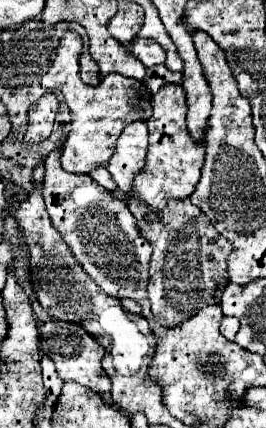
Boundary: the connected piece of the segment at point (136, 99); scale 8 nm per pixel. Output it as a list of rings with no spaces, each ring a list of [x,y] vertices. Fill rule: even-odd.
[[[66,30],[64,36],[60,38],[60,44],[56,48],[56,58],[50,70],[42,76],[42,86],[48,90],[62,92],[72,116],[72,128],[60,158],[62,168],[66,172],[88,174],[92,168],[100,164],[106,166],[106,162],[114,152],[116,138],[120,136],[124,126],[134,120],[146,120],[152,114],[152,106],[150,106],[150,94],[140,80],[124,78],[120,74],[108,74],[108,78],[102,78],[98,86],[84,84],[78,66],[80,52],[82,52],[80,36],[74,30]]]

